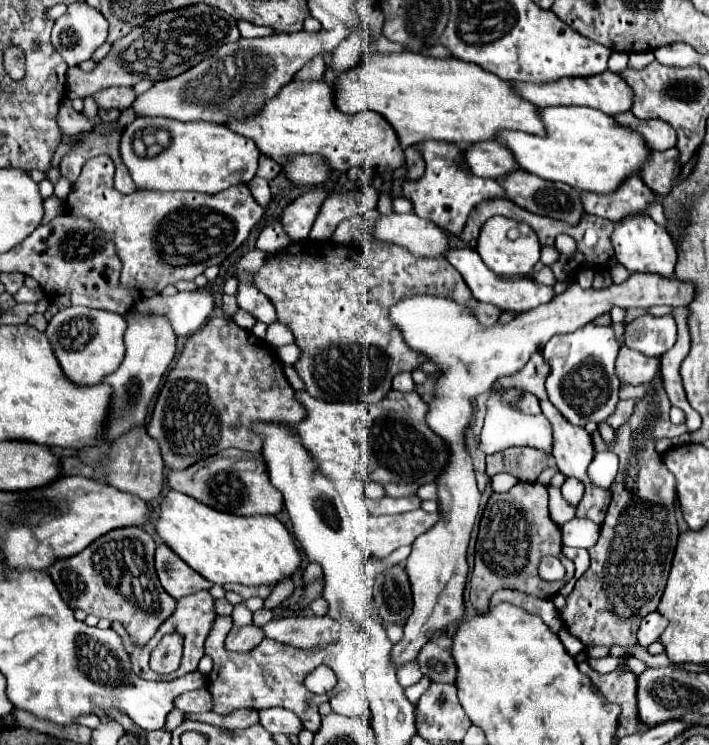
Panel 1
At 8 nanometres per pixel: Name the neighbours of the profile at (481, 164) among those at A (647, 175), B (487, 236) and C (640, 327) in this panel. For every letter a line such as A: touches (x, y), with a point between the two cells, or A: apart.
A: apart
B: apart
C: apart

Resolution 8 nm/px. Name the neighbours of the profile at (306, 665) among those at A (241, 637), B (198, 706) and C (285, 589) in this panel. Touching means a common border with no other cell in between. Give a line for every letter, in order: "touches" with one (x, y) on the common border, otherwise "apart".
A: touches (238, 651)
B: touches (212, 696)
C: apart

